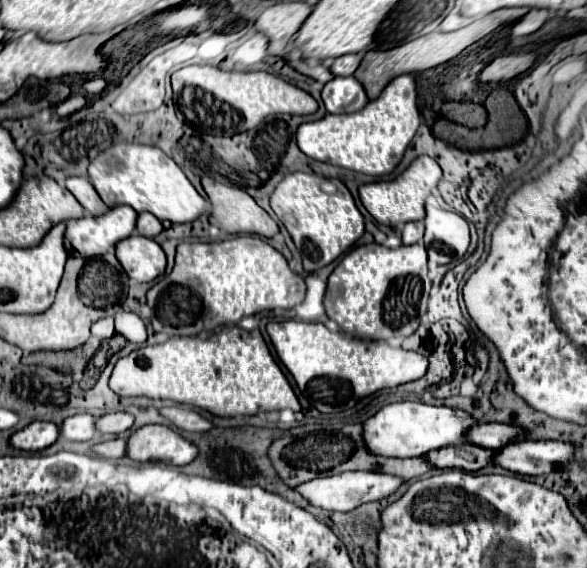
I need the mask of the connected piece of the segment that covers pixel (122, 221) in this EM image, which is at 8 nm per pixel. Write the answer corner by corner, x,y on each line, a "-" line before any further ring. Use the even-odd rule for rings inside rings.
127,205
113,207
101,217
85,215
67,221
65,239
77,257
97,257
113,249
135,231
137,211

